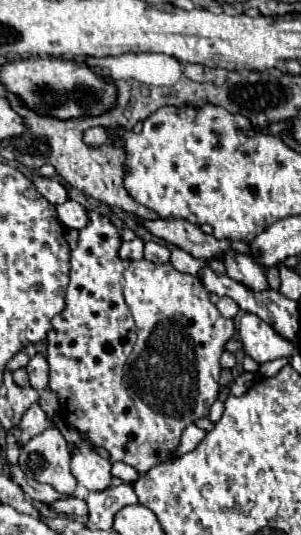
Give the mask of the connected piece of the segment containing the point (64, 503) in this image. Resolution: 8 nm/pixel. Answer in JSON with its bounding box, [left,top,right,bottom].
[51,495,87,517]

